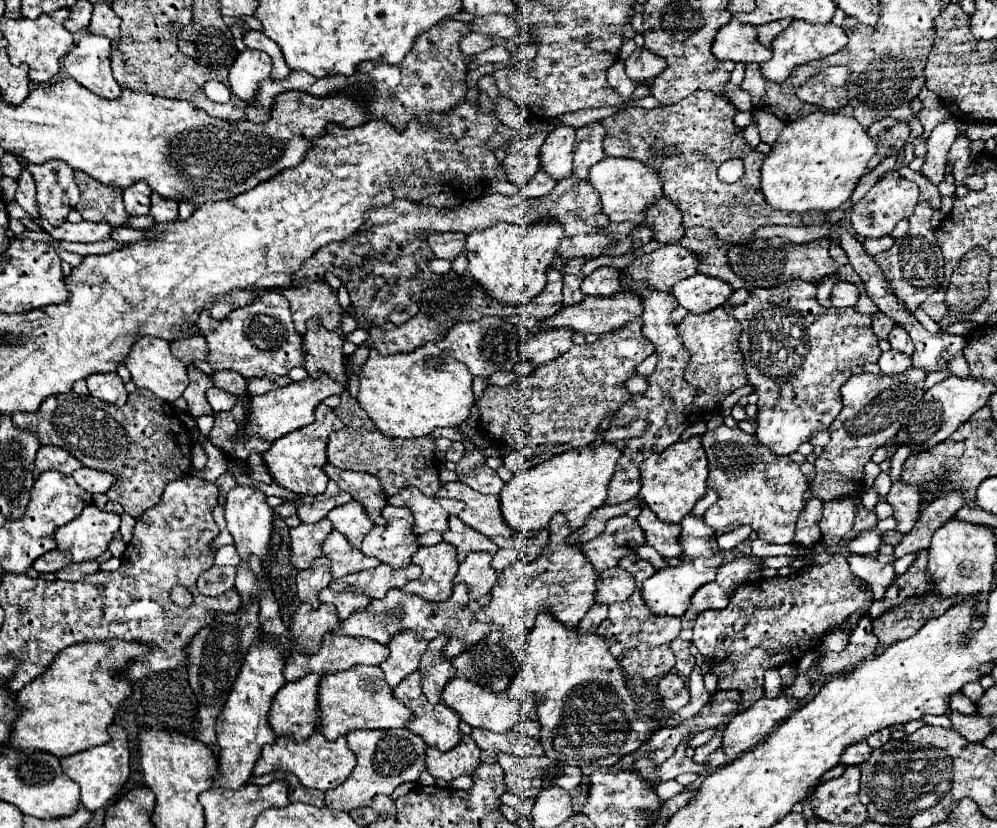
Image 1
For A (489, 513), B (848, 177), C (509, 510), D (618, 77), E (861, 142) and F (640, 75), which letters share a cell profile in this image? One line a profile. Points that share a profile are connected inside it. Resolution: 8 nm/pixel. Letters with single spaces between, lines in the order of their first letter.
A
B E
C
D
F

